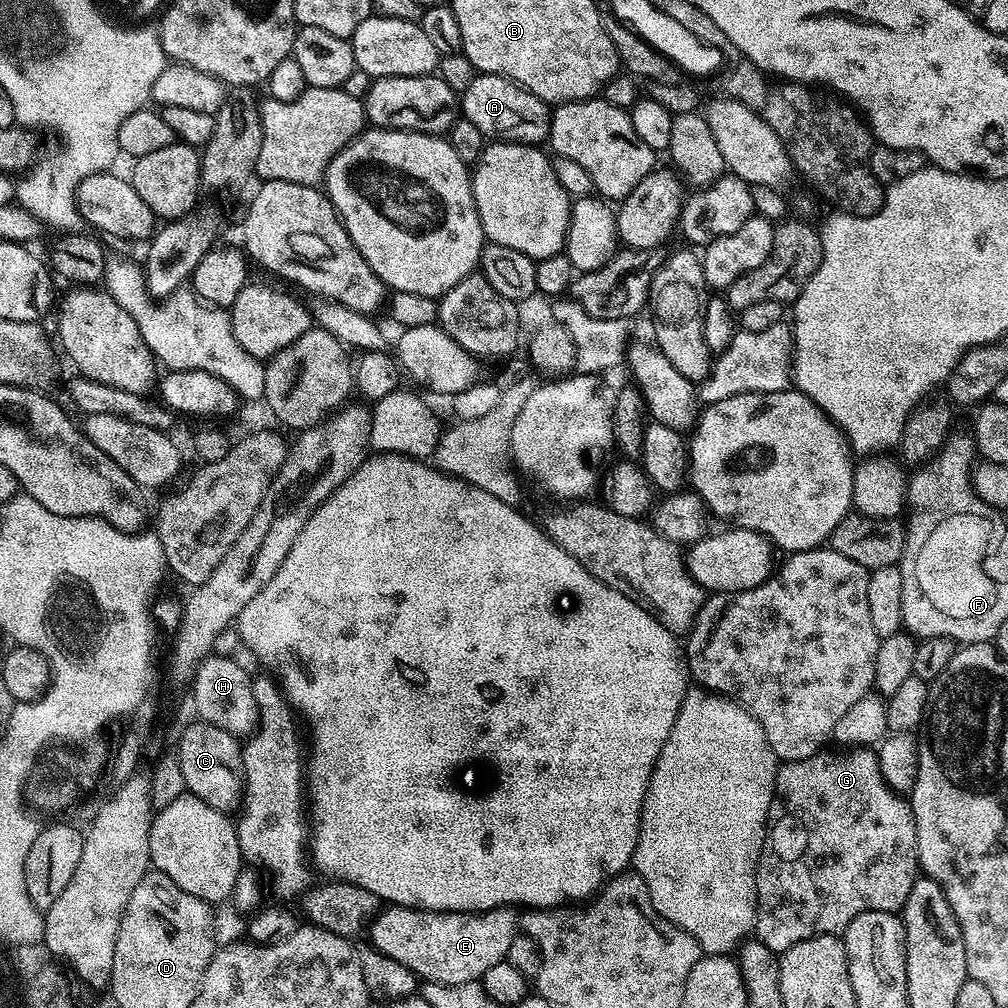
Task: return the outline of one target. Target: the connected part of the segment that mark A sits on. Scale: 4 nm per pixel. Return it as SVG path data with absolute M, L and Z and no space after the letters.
M478 74L474 78L474 82L470 82L470 90L466 90L462 94L463 119L474 122L474 126L478 126L478 130L482 130L482 134L486 138L491 138L496 142L531 144L533 146L543 145L550 134L552 114L553 109L545 100L540 100L534 94L530 94L530 90L518 86L513 80L508 80L504 76Z

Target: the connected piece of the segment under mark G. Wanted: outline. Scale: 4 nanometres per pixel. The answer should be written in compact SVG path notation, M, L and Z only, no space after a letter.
M860 748L849 751L849 756L824 756L817 754L805 760L790 760L781 763L776 769L776 794L772 802L771 820L768 825L768 837L764 840L764 849L760 855L760 865L756 871L756 926L755 939L777 954L790 950L798 942L815 936L840 936L858 914L863 912L899 913L904 907L910 890L918 879L918 861L916 858L916 823L911 803L901 793L895 792L883 780L879 769L879 758L872 750Z

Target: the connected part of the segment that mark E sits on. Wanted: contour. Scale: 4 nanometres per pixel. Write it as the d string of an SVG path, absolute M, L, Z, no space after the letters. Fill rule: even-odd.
M384 906L372 917L367 932L375 951L394 958L394 962L402 962L421 981L470 984L479 981L490 966L507 960L510 942L518 935L518 916L512 908L495 908L489 912L428 912L425 908Z

